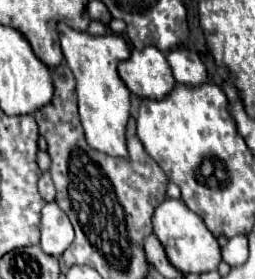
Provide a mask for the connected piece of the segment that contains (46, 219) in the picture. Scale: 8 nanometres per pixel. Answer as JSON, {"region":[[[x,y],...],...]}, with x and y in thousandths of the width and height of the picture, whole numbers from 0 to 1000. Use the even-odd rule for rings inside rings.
{"region":[[[184,728],[161,763],[161,892],[184,914],[239,921],[286,871],[286,814],[224,728]]]}

